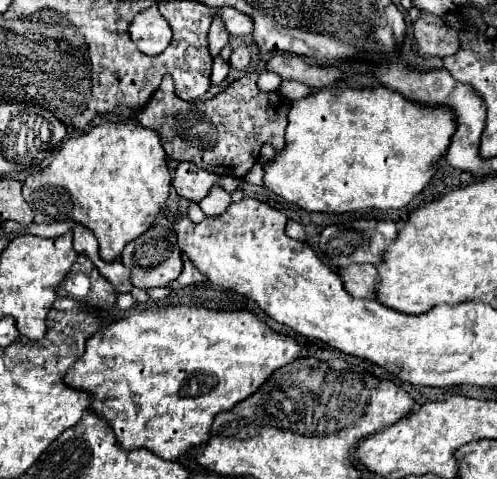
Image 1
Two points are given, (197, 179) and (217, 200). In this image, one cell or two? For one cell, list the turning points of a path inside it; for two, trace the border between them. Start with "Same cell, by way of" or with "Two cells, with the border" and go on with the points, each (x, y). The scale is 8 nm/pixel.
Two cells, with the border (199, 203), (201, 200), (203, 200), (203, 198), (206, 198), (209, 195), (209, 192), (214, 187), (225, 188), (225, 190), (229, 194), (231, 194)

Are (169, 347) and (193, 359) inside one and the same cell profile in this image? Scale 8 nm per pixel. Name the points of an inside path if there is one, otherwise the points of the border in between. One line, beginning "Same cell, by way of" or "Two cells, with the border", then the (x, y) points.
Same cell, by way of (182, 352)

